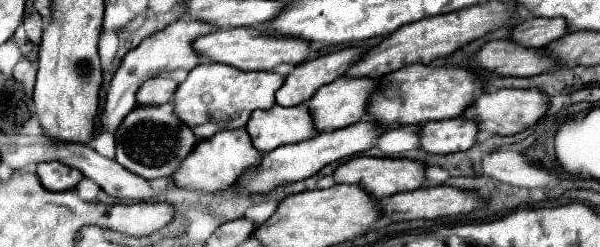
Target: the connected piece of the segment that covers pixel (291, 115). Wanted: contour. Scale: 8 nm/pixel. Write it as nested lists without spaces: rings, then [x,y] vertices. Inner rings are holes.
[[[275,104],[267,112],[255,110],[251,114],[251,120],[247,122],[247,132],[249,136],[253,136],[253,146],[261,154],[267,154],[283,144],[311,140],[317,134],[317,128],[307,104],[291,108]]]

